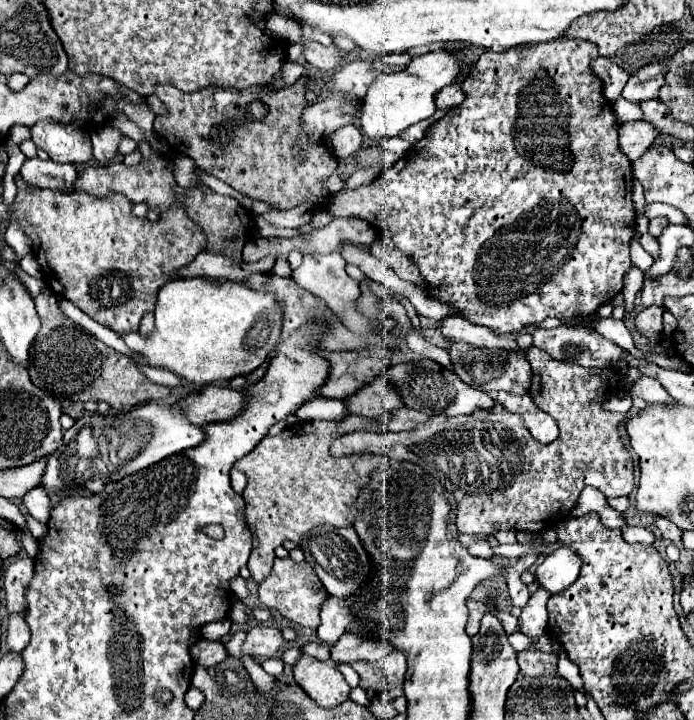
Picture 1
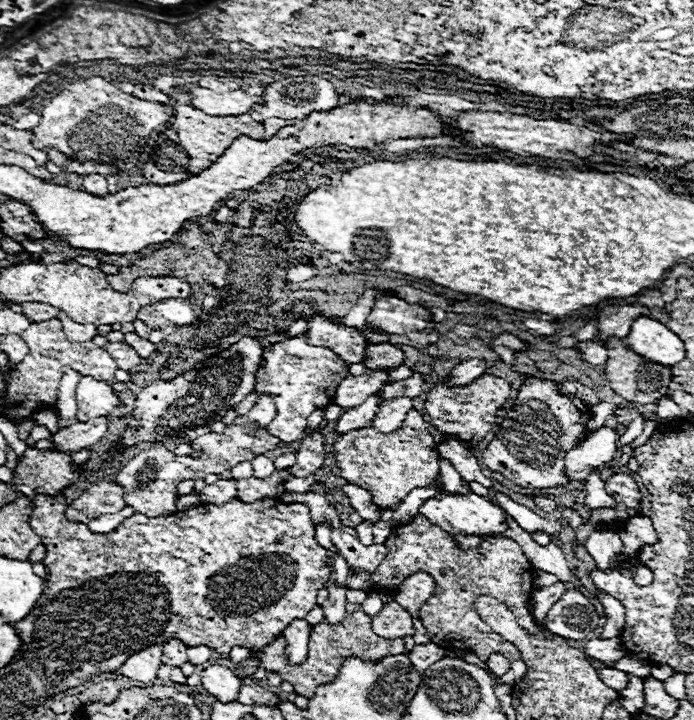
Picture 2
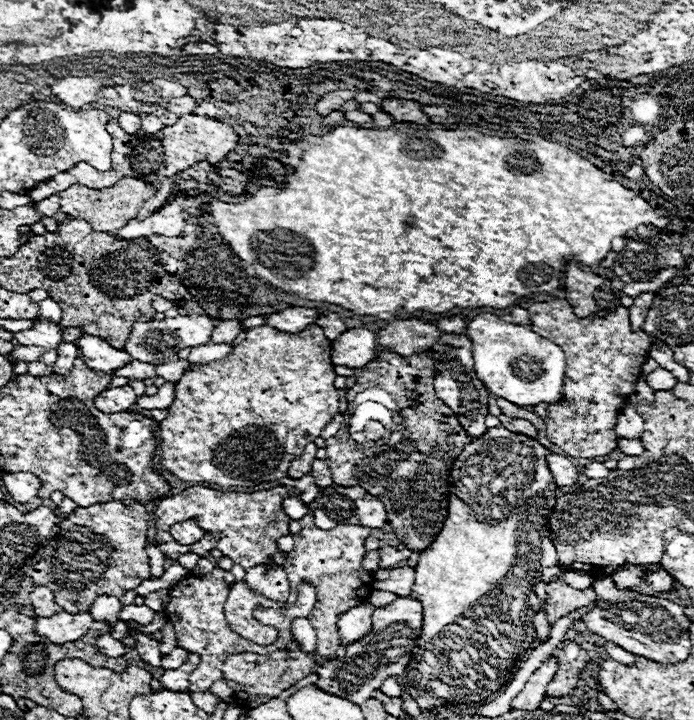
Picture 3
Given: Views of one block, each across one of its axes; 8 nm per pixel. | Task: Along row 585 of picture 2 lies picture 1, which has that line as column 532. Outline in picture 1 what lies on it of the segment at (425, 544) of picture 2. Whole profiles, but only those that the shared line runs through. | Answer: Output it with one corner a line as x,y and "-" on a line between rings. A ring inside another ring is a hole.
536,346
528,348
528,360
532,364
530,398
560,426
560,436
548,446
542,446
532,438
520,414
506,412
496,402
492,410
478,410
472,416
432,416
426,420
426,424
408,432
350,432
332,442
330,454
338,458
368,452
394,460
410,460
422,466
426,472
438,478
446,490
454,494
458,502
456,526
462,534
496,534
498,530
548,530
572,512
580,498
580,492
586,486
598,488
608,498
628,496
634,490
634,462
620,434
620,424
626,420
626,416
604,408
606,400
610,400
616,392
616,384
612,382
612,368
582,368
578,364
556,362
554,358
550,358
550,354
544,354

